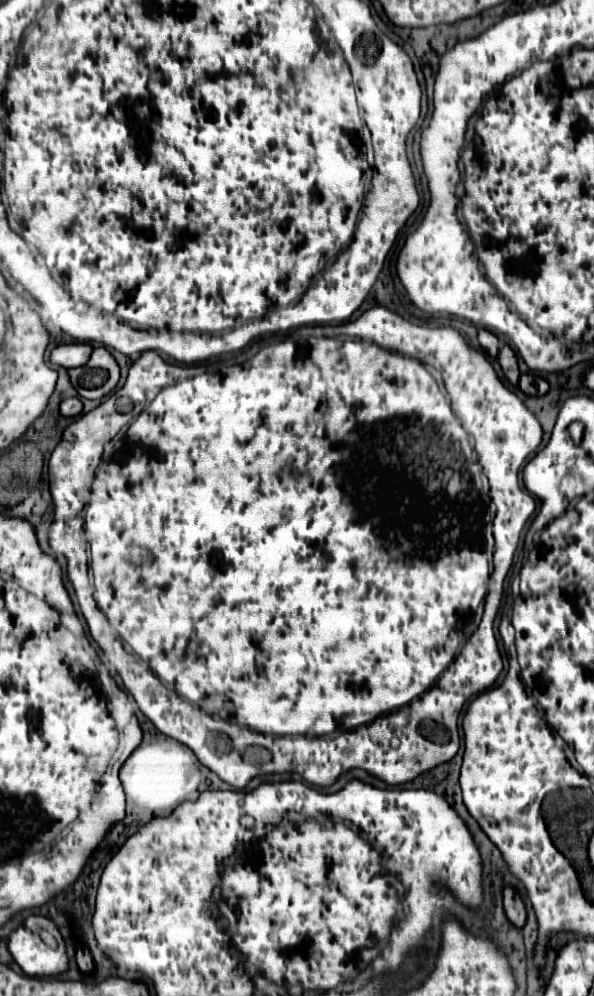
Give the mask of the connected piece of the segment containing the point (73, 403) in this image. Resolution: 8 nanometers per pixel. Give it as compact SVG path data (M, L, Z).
M74 397L74 399L62 401L60 413L62 413L64 417L76 417L76 415L80 415L80 413L82 413L82 403L80 403L80 399Z

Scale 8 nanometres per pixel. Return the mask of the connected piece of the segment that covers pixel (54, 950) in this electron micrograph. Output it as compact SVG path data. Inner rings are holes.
M34 915L24 925L20 925L12 935L8 949L14 957L14 961L20 965L20 969L30 977L54 977L68 969L68 957L66 957L66 943L58 931L58 927L48 921L46 917Z

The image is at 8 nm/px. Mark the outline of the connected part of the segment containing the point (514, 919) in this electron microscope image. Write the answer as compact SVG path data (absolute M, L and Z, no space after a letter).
M512 887L504 889L504 909L506 909L506 917L510 919L510 923L522 929L526 923L526 909L524 909L520 895Z

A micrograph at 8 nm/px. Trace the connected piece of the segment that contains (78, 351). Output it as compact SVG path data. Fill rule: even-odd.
M66 343L66 345L58 345L52 351L52 363L60 365L60 367L80 367L86 365L86 361L90 359L90 353L94 351L94 347L90 343Z

